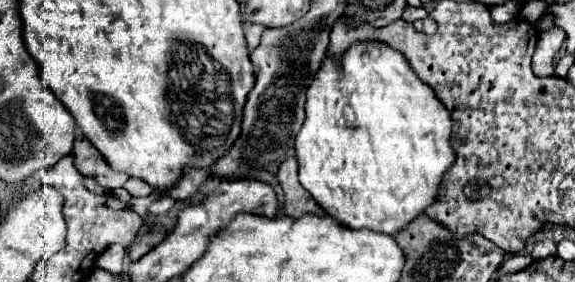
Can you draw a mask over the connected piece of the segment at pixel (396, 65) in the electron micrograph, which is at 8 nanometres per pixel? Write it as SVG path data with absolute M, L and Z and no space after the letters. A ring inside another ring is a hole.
M357 41L347 51L343 51L343 55L339 59L335 59L335 57L331 59L329 55L325 55L313 83L307 89L305 113L307 113L307 119L295 139L297 161L299 161L299 181L313 195L313 199L317 199L317 203L327 211L327 215L331 215L335 221L339 221L341 225L351 227L351 229L373 229L373 231L381 231L387 235L397 233L401 227L405 227L405 223L413 221L417 215L421 215L425 211L425 207L429 203L433 203L433 199L437 195L437 185L441 183L443 173L449 169L449 165L455 159L453 149L449 147L449 135L451 135L449 111L437 99L437 95L433 95L433 89L419 79L419 75L413 71L413 67L405 59L405 55L401 55L399 51L395 51L393 47L389 47L383 41Z

